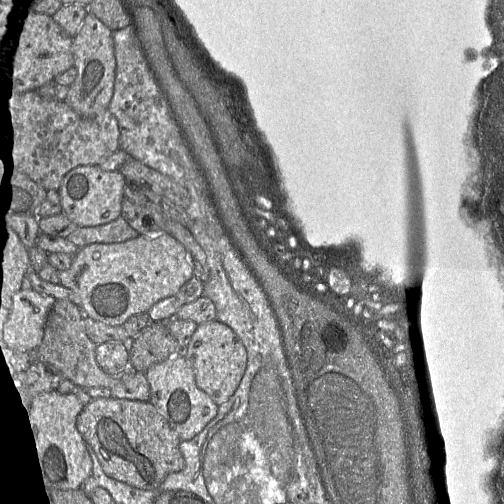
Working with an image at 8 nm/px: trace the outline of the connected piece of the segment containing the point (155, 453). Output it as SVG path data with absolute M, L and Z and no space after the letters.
M113 397L90 400L78 415L76 427L85 443L93 449L105 475L132 487L158 489L170 473L181 471L185 467L180 450L182 440L151 402Z

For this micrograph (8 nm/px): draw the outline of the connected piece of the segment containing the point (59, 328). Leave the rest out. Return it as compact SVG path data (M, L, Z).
M56 300L46 319L43 338L34 351L37 358L54 369L61 378L67 379L82 389L102 387L110 389L119 378L105 374L96 362L96 344L87 336L84 328L84 313L71 300Z

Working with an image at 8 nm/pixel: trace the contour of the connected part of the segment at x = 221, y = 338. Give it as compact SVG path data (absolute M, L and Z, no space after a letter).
M216 319L197 326L183 355L194 369L198 388L218 406L234 394L247 366L247 352L242 341L229 326Z

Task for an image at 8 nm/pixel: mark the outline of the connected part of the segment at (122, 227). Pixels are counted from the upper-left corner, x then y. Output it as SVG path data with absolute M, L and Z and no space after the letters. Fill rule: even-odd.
M120 215L107 224L78 227L66 238L81 248L93 243L122 243L138 236L139 233Z

